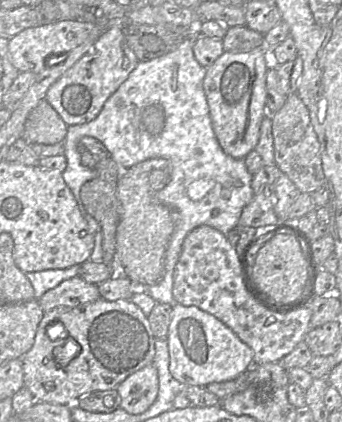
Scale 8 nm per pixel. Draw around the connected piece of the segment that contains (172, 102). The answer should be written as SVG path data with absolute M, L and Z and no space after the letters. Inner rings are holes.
M184 39L179 47L172 52L149 61L139 61L125 82L104 103L98 116L88 123L68 126L65 138L64 156L67 159L67 167L62 172L62 176L71 189L79 210L93 233L100 232L101 228L84 208L80 198L80 190L86 182L97 176L97 172L95 169L84 167L81 163L82 148L80 148L80 140L83 137L90 136L101 141L107 148L110 157L124 170L153 158L165 158L171 164L169 183L164 189L154 193L156 201L175 212L176 226L166 250L165 273L155 285L135 286L135 293L130 298L130 301L137 305L146 317L157 303L176 305L172 294L174 269L181 255L186 236L201 225L211 226L226 235L239 225L242 211L254 195L252 175L248 172L244 159L235 159L227 155L215 136L203 89L206 68L195 59L192 50L193 42L194 39Z

